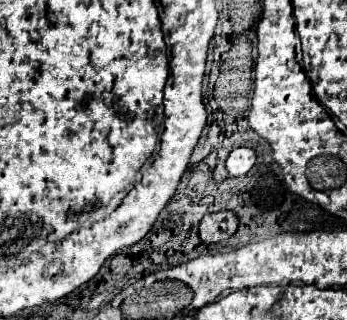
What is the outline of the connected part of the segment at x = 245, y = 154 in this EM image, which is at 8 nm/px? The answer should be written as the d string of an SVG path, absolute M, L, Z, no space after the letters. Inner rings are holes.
M234 148L226 158L226 170L230 176L242 176L246 174L256 162L256 152L252 148Z

